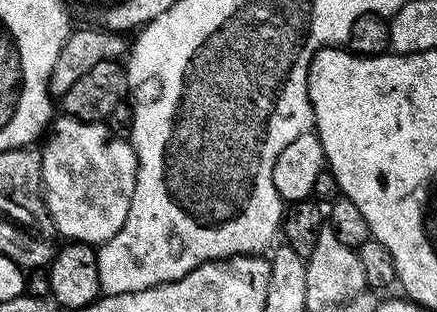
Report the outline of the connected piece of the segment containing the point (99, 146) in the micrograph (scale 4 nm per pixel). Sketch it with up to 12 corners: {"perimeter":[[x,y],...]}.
{"perimeter":[[57,117],[40,148],[56,234],[100,245],[127,221],[132,142]]}

